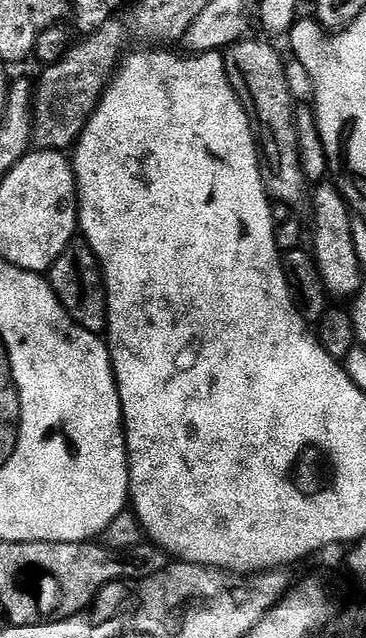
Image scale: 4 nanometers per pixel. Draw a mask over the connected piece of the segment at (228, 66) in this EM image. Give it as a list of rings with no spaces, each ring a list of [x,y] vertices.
[[[242,40],[224,51],[225,70],[229,74],[229,83],[240,100],[241,107],[247,112],[249,127],[253,133],[253,140],[257,143],[257,153],[261,160],[261,175],[265,192],[274,203],[282,202],[285,206],[297,206],[301,201],[306,201],[307,179],[301,170],[301,153],[297,143],[297,125],[293,119],[295,113],[295,101],[293,94],[289,91],[289,82],[285,79],[285,66],[281,58],[263,42],[249,42]]]

